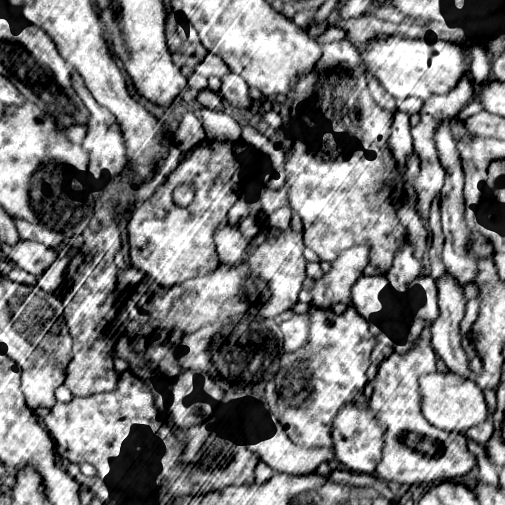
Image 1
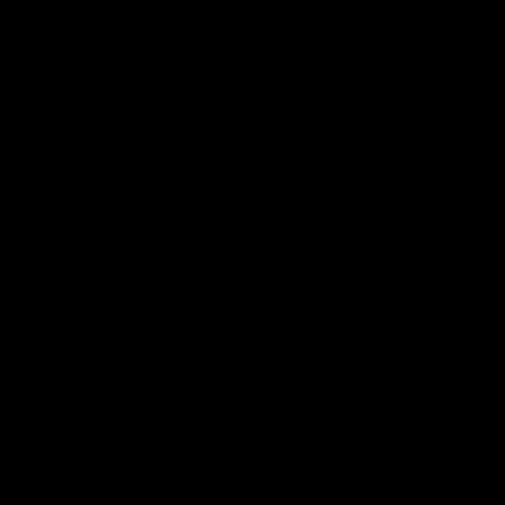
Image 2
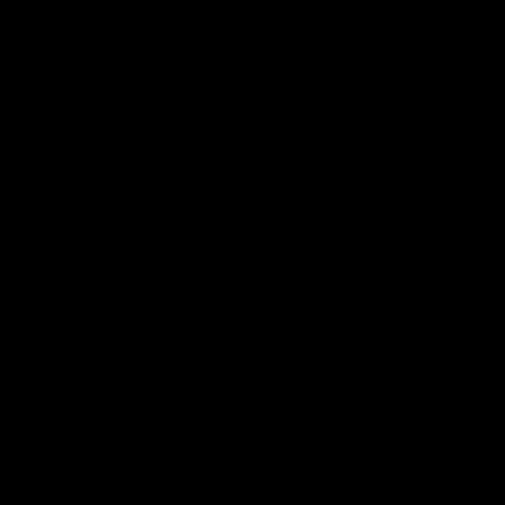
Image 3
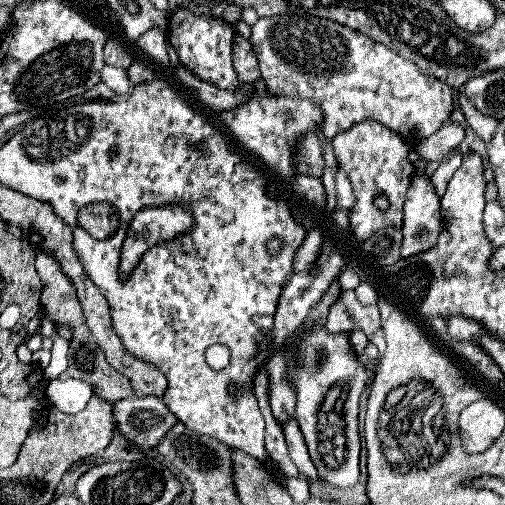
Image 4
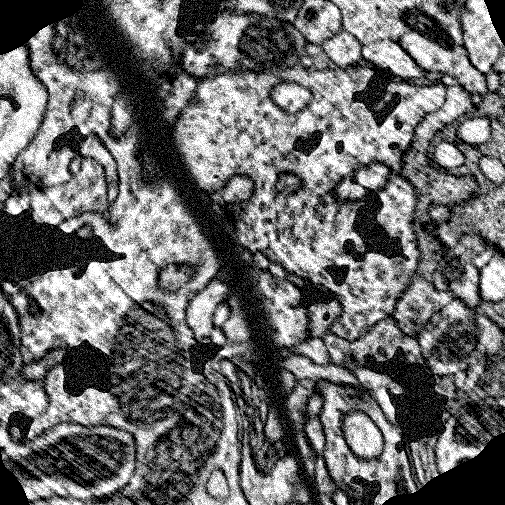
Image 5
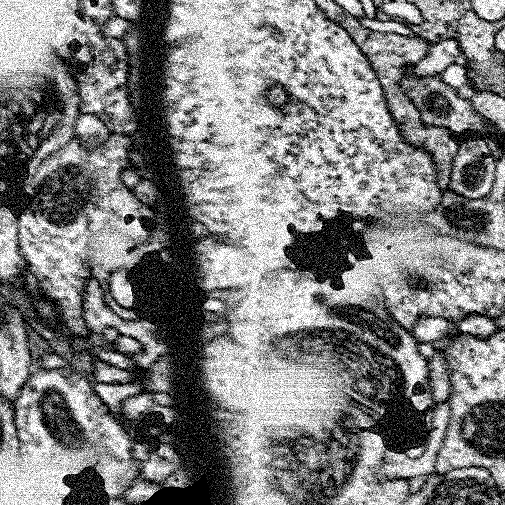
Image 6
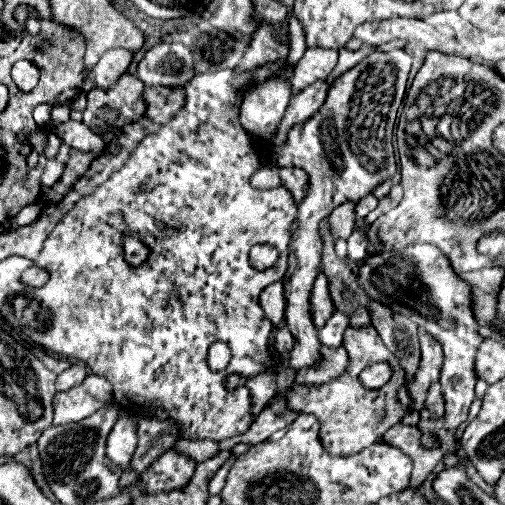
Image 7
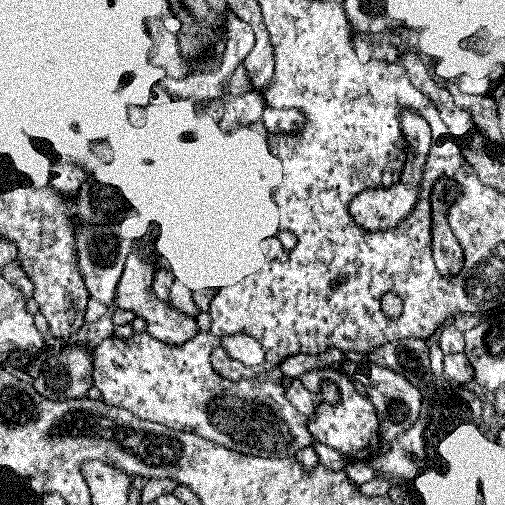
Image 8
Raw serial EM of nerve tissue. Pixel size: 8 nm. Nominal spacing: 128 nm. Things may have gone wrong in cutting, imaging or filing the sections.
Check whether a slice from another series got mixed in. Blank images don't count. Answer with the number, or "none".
1

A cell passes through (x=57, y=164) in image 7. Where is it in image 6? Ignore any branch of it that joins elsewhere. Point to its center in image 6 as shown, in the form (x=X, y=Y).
(x=370, y=12)

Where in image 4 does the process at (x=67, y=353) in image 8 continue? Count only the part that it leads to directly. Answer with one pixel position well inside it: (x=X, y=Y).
(x=496, y=93)

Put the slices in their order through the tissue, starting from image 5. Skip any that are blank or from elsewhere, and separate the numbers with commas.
5, 6, 7, 4, 8

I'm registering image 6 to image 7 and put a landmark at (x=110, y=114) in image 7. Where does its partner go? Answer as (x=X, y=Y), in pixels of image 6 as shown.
(x=439, y=110)

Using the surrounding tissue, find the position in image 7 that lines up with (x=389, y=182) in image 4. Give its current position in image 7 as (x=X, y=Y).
(x=381, y=389)

